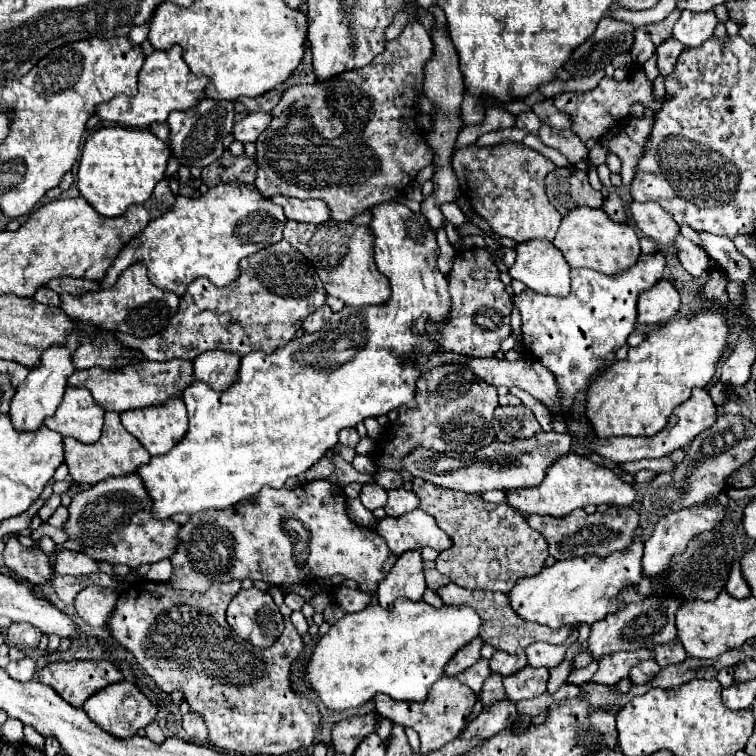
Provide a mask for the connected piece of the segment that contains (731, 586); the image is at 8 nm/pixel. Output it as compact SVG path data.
M738 560L732 562L732 568L730 568L730 574L728 574L728 580L724 584L724 590L732 596L732 598L748 598L750 596L750 588L746 584L746 580L742 578L740 574L740 564Z

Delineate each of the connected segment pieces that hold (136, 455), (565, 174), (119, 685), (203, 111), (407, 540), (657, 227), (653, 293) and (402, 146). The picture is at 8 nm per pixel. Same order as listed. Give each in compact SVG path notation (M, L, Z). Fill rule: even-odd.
M106 412L102 436L96 444L80 444L74 438L66 438L64 452L66 452L66 464L68 464L72 480L78 484L88 484L88 486L94 486L106 478L134 474L138 470L138 466L146 464L152 458L148 454L148 450L144 450L142 444L122 426L120 414L116 414L116 412Z
M556 168L546 176L546 192L550 202L562 212L570 212L576 206L602 206L602 194L592 190L588 174L576 168Z
M126 680L122 682L116 682L100 692L96 692L96 696L90 696L82 710L88 714L88 718L98 724L104 732L112 734L114 738L132 738L138 734L138 730L146 728L150 722L154 722L154 716L156 716L156 706L140 692L140 688L136 684L130 684Z
M202 100L196 108L190 108L186 112L172 112L168 116L170 126L170 138L168 148L172 150L174 158L180 162L180 166L188 168L206 168L208 164L216 162L220 154L224 152L224 136L232 132L234 126L234 104L232 102L220 102L220 100Z
M420 508L400 518L382 518L376 524L376 532L386 540L388 548L396 556L408 550L420 550L424 546L432 546L438 552L452 546L450 536L446 536L446 532L438 528L436 520Z
M632 202L630 214L636 228L662 246L672 246L676 236L680 234L680 226L676 224L676 220L656 202Z
M660 280L654 288L646 290L638 298L638 322L654 326L668 322L678 314L680 294L670 280Z
M412 22L410 26L404 28L404 32L394 38L394 40L388 40L386 42L386 50L384 54L376 56L368 66L364 68L356 68L356 70L348 70L332 80L326 80L326 82L316 82L316 84L304 84L304 86L294 86L294 88L288 88L284 92L284 96L280 98L278 106L272 110L272 122L270 126L258 136L258 146L256 146L256 162L258 162L258 176L256 176L256 182L254 186L264 194L264 196L276 196L276 194L284 194L284 196L296 196L300 200L308 200L308 198L320 198L328 204L330 208L330 218L334 220L350 220L382 202L388 202L388 200L394 200L402 194L402 188L406 188L414 178L416 174L424 168L424 166L430 166L432 162L432 148L426 144L424 136L422 134L416 134L418 132L418 126L416 126L416 118L414 118L414 112L418 110L418 96L422 94L422 80L424 80L424 64L432 58L432 52L434 52L434 44L430 40L430 34L426 32L426 28L420 24L420 22ZM418 148L426 148L426 154L418 154Z

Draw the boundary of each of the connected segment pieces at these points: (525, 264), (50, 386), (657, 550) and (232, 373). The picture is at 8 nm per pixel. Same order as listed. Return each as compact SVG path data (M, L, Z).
M536 238L516 244L516 262L508 274L540 294L570 294L570 266L548 240Z
M68 336L68 344L56 344L56 348L48 348L48 352L42 352L40 368L32 368L24 384L16 388L10 404L10 418L16 430L34 432L46 416L52 416L56 412L68 384L66 380L76 370L76 366L72 364L72 352L76 352L76 344L80 344L80 340L76 340L76 336Z
M696 504L692 508L682 508L680 512L672 512L664 518L658 520L652 536L644 542L644 556L642 556L642 568L644 568L644 578L652 578L652 576L666 576L666 572L670 570L674 556L682 554L686 550L686 546L690 544L690 540L694 540L696 536L700 536L706 530L714 530L716 526L722 524L726 516L726 508L722 504Z
M222 350L204 352L194 360L194 378L198 382L208 384L210 388L224 390L232 380L236 380L236 372L240 368L240 354L230 354Z

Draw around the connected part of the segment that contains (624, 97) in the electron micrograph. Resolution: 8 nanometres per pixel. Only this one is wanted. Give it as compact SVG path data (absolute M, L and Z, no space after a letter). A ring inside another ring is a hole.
M634 64L630 74L626 76L626 80L618 82L618 80L614 80L614 76L604 76L602 82L596 88L588 90L588 92L578 92L578 94L576 92L564 92L564 94L554 96L554 106L560 112L564 112L564 114L568 114L572 118L572 132L576 136L580 136L580 140L586 142L590 138L600 140L600 136L604 136L608 130L612 130L614 126L622 124L622 120L630 118L632 116L632 112L630 112L632 104L638 102L644 108L650 108L652 112L658 112L666 98L668 96L664 96L662 100L654 98L652 82L646 78L642 66Z

